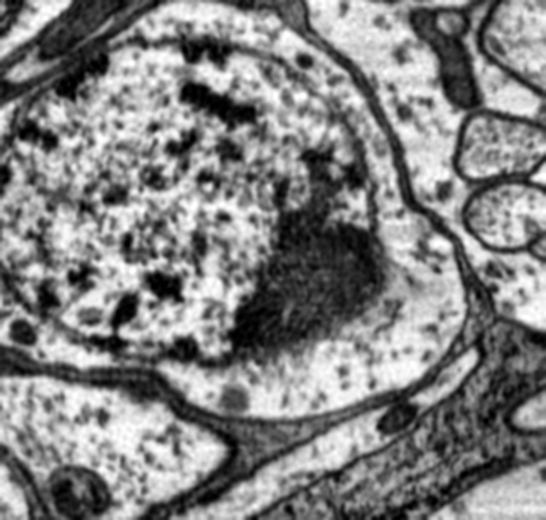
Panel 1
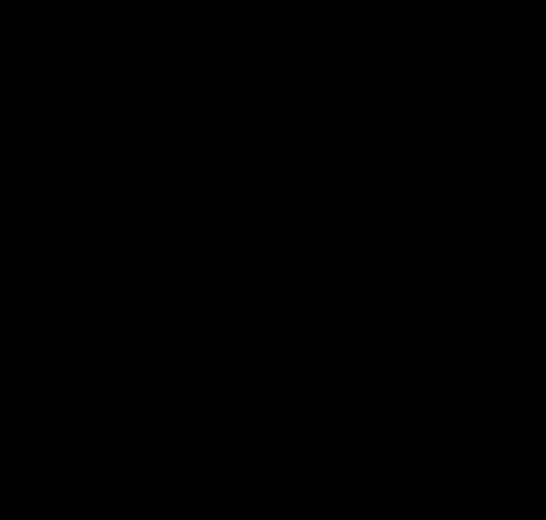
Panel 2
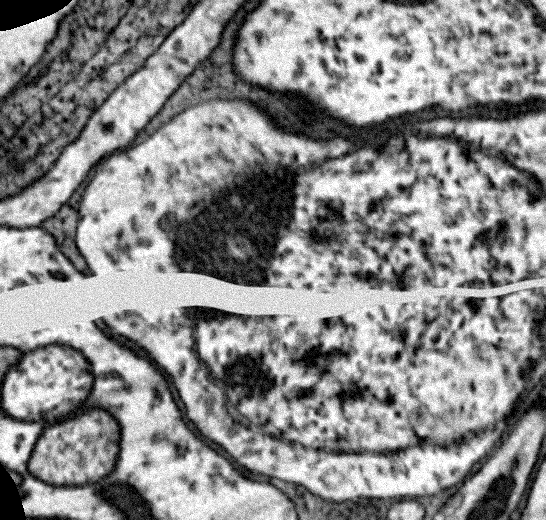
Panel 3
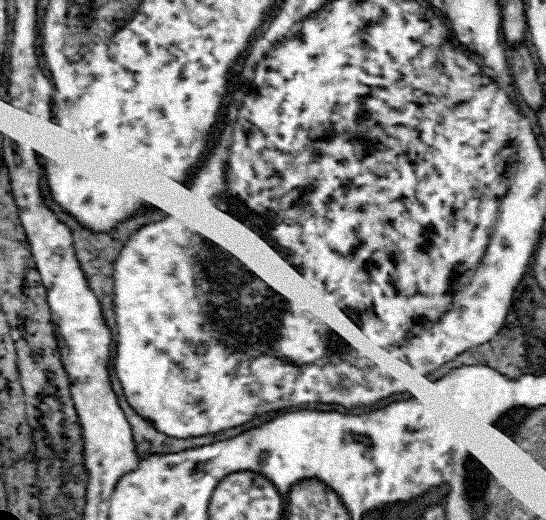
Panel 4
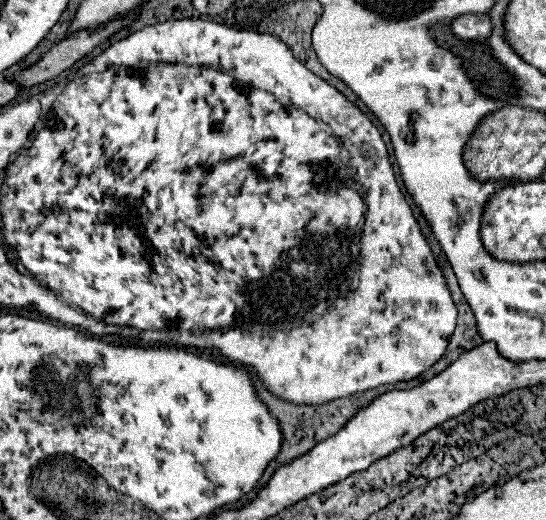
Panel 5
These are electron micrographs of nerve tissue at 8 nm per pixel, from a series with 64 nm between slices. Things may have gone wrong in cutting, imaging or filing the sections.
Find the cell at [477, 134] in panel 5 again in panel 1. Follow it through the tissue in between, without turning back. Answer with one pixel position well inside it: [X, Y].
[491, 148]

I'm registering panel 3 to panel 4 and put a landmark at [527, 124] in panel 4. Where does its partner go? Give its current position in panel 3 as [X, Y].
[501, 428]

